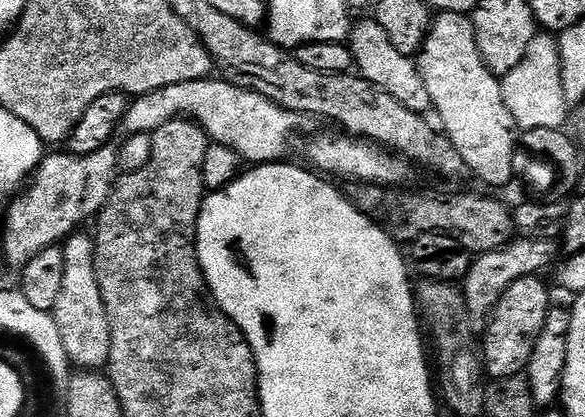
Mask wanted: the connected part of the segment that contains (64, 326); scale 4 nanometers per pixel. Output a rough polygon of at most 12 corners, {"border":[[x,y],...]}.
{"border":[[62,243],[65,281],[53,315],[72,367],[99,372],[111,325],[95,243]]}

